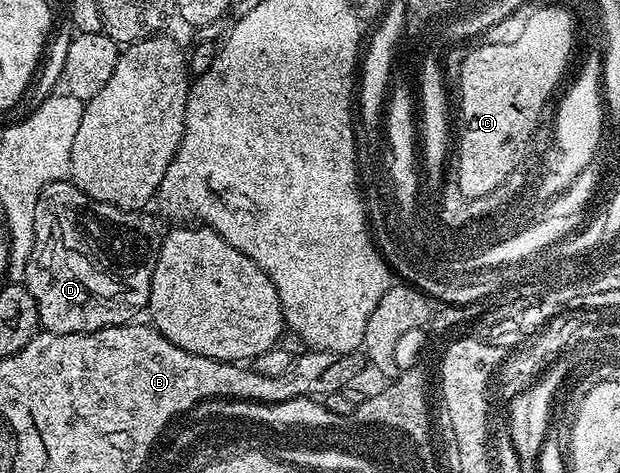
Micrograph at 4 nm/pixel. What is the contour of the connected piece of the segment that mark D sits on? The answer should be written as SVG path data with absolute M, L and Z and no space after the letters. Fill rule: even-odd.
M74 186L65 187L64 192L53 190L46 199L50 206L60 208L53 215L44 213L36 220L33 252L23 281L38 305L41 328L56 335L80 335L84 331L131 323L139 311L147 308L162 231L148 213L116 211L116 235L120 238L116 251L120 256L115 259L90 232L84 231L68 208L89 206L88 195ZM140 254L144 254L144 259Z

